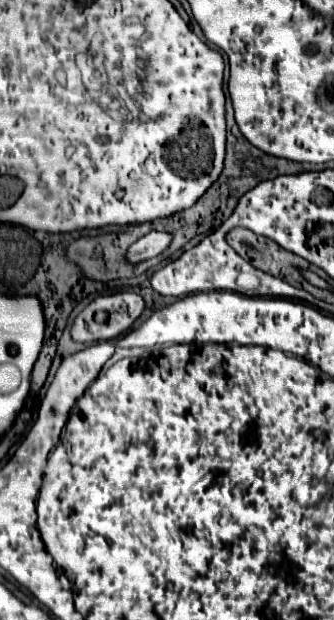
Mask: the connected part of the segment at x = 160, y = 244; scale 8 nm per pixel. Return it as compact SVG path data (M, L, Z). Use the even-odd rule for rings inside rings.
M149 232L143 238L139 238L127 252L129 262L141 262L141 260L149 260L153 256L159 256L165 248L169 248L173 236L171 232Z

